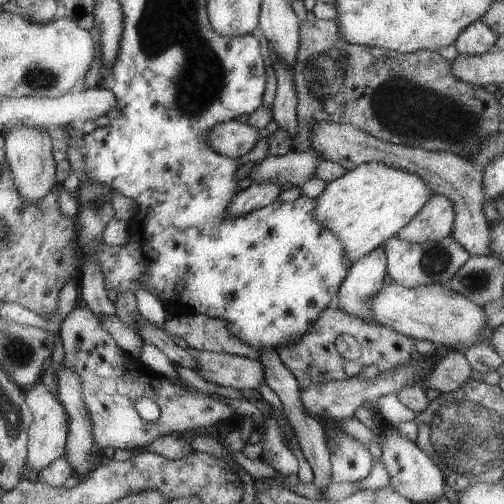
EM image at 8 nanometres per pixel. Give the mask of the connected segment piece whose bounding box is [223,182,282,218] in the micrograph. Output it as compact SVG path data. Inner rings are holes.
M279 183L252 184L233 196L223 216L233 218L244 216L276 201L282 192Z

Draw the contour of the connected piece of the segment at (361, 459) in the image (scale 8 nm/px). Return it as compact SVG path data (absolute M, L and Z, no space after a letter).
M337 425L325 429L330 451L331 482L359 482L372 470L373 456L364 444Z

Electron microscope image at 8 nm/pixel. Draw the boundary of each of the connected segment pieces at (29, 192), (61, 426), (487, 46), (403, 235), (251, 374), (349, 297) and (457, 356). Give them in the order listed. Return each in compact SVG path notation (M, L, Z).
M15 126L4 134L5 155L13 170L14 182L20 194L31 203L39 201L50 192L56 182L56 162L53 138L47 129Z
M38 380L33 386L25 390L25 401L32 411L33 421L29 428L27 442L29 470L24 470L22 478L25 478L30 471L36 471L38 474L41 468L48 466L48 464L63 456L69 427L69 418L63 404L56 395L48 391L42 380Z
M482 18L469 24L453 42L460 55L481 55L492 51L498 36Z
M434 193L396 236L411 243L441 241L452 234L455 214L453 202L446 195Z
M201 351L193 359L197 373L218 386L258 391L260 384L265 383L263 364L258 359L212 351Z
M385 244L378 245L372 252L360 258L351 264L347 275L336 294L335 306L340 307L348 314L360 317L370 321L367 316L371 313L369 302L371 298L384 286L383 278L387 273L387 256L385 253Z
M450 350L446 356L437 360L421 387L424 390L432 388L441 393L452 392L470 378L472 370L460 350Z

